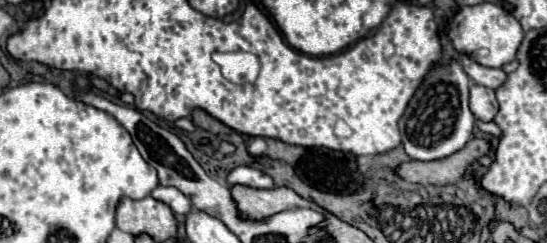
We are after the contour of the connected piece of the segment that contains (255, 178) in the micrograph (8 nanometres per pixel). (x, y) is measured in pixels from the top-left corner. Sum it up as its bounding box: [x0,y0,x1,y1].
[226,166,274,188]

